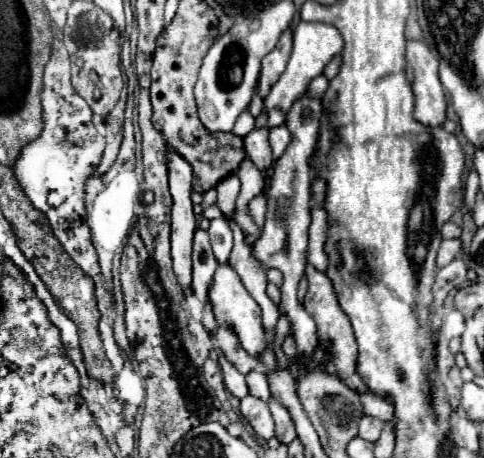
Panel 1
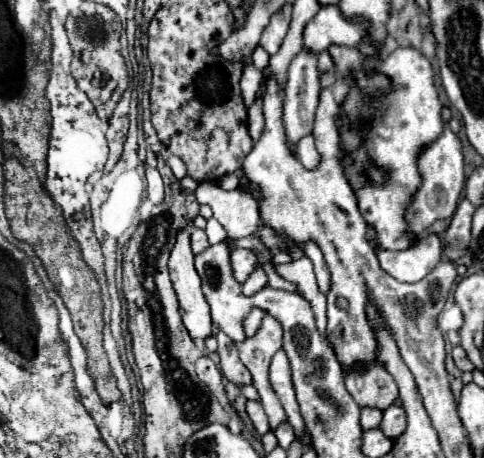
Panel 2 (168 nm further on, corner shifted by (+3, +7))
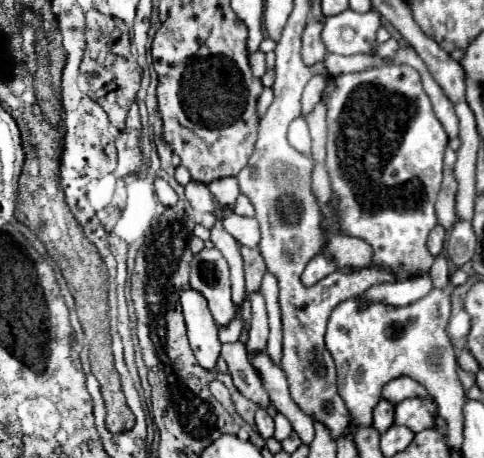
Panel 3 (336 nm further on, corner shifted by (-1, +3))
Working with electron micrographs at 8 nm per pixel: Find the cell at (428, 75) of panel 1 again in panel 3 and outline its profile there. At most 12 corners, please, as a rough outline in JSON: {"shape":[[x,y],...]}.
{"shape":[[420,73],[336,77],[340,229],[428,273],[448,135]]}

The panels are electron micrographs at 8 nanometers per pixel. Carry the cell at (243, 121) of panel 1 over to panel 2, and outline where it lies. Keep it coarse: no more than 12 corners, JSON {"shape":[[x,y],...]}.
{"shape":[[246,65],[240,87],[246,107],[252,105],[264,73]]}

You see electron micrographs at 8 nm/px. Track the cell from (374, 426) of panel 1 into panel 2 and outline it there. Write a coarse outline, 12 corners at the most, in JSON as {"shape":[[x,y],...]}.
{"shape":[[362,407],[364,431],[380,427],[382,411]]}

